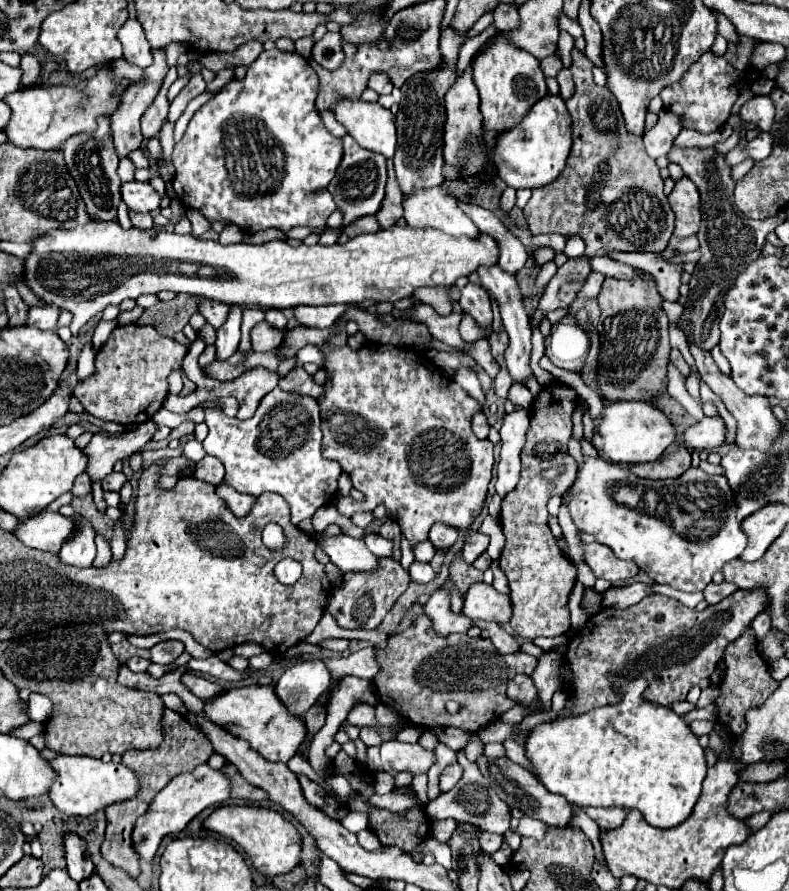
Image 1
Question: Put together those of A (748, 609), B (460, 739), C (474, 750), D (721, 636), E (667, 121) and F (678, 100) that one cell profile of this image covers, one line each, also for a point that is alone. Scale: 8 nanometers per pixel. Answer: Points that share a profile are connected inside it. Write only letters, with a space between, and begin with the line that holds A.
A D
B
C
E
F

